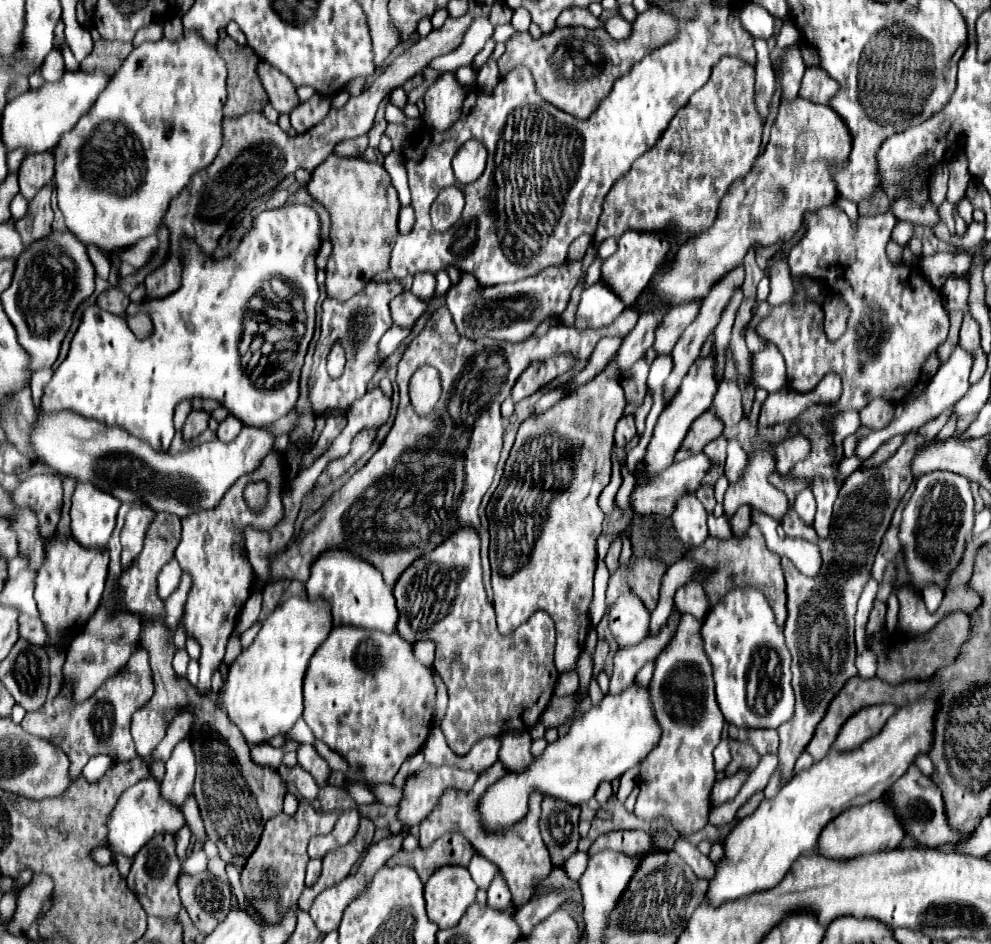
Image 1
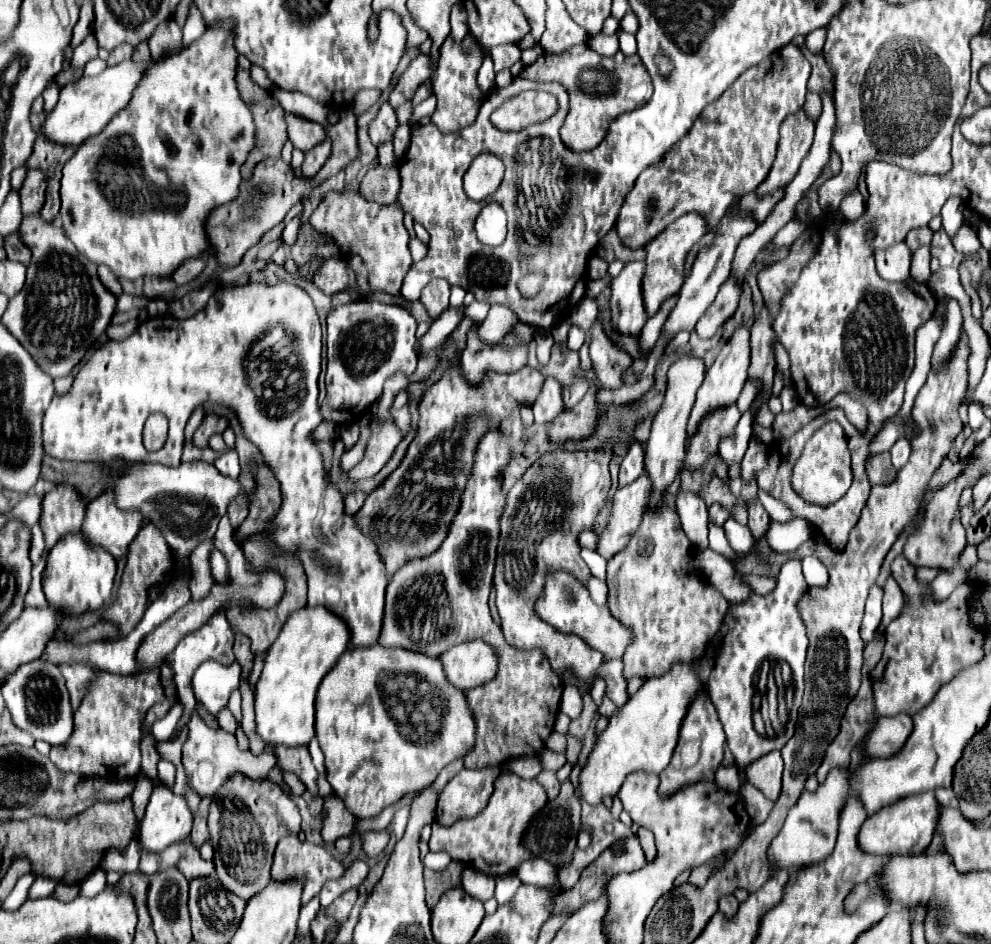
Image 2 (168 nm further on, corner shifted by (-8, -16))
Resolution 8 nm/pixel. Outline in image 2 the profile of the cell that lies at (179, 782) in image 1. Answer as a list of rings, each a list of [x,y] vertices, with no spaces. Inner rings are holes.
[[[196,712],[192,714],[192,720],[188,724],[188,736],[182,746],[182,764],[186,768],[186,776],[192,784],[192,788],[202,796],[212,796],[230,776],[234,774],[244,774],[252,780],[264,780],[268,770],[276,766],[276,758],[272,756],[270,750],[264,750],[260,756],[254,756],[250,750],[240,750],[236,736],[210,728]]]

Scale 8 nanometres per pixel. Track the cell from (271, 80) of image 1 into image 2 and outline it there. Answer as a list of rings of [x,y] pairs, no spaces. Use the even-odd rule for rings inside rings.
[[[286,114],[286,126],[288,126],[288,138],[294,144],[294,148],[308,152],[316,144],[322,144],[326,140],[326,132],[320,124],[298,118],[294,114]]]

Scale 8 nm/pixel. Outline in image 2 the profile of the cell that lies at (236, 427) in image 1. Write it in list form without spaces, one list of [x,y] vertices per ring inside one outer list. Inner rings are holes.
[[[236,450],[224,452],[214,460],[214,466],[218,468],[218,472],[224,472],[224,476],[238,476],[240,474],[240,462],[238,462],[238,454]]]

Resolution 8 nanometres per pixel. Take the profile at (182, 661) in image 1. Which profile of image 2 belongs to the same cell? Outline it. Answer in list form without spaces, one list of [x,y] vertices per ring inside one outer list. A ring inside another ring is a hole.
[[[176,702],[170,708],[170,712],[156,722],[156,740],[158,742],[164,742],[174,734],[174,728],[176,728],[176,724],[180,720],[180,714],[182,714],[182,706],[180,706],[180,702]]]

